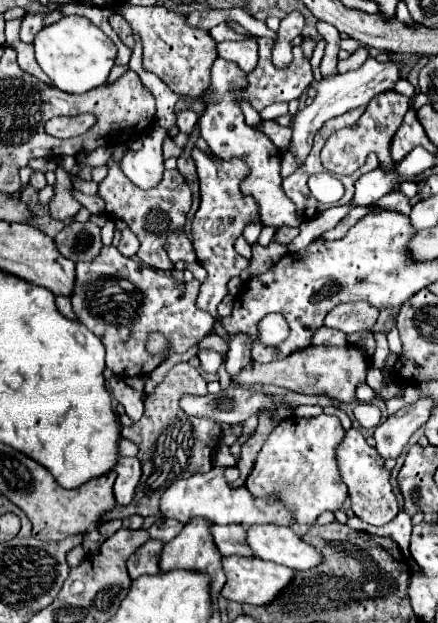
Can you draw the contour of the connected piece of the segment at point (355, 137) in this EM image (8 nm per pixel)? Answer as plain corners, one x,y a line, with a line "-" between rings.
384,91
380,95
376,95
364,115
352,125
340,131
340,135
330,135
328,141
322,147
322,165
326,167
326,171
334,173
334,175
352,175
356,169
360,169
368,157
368,153
376,153
380,159
380,165
386,167
386,163
392,163
390,159
390,139
398,127
398,123
402,123
404,113
410,107
410,99
396,93
396,91

